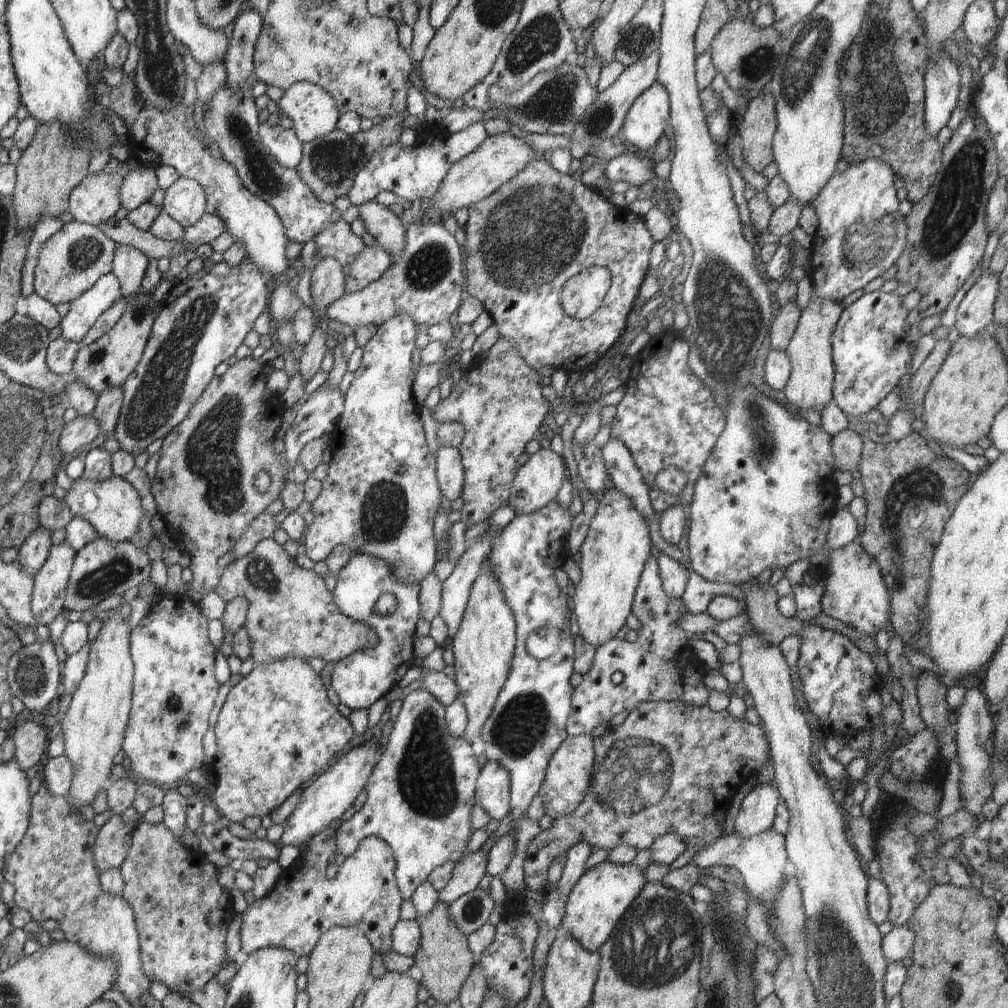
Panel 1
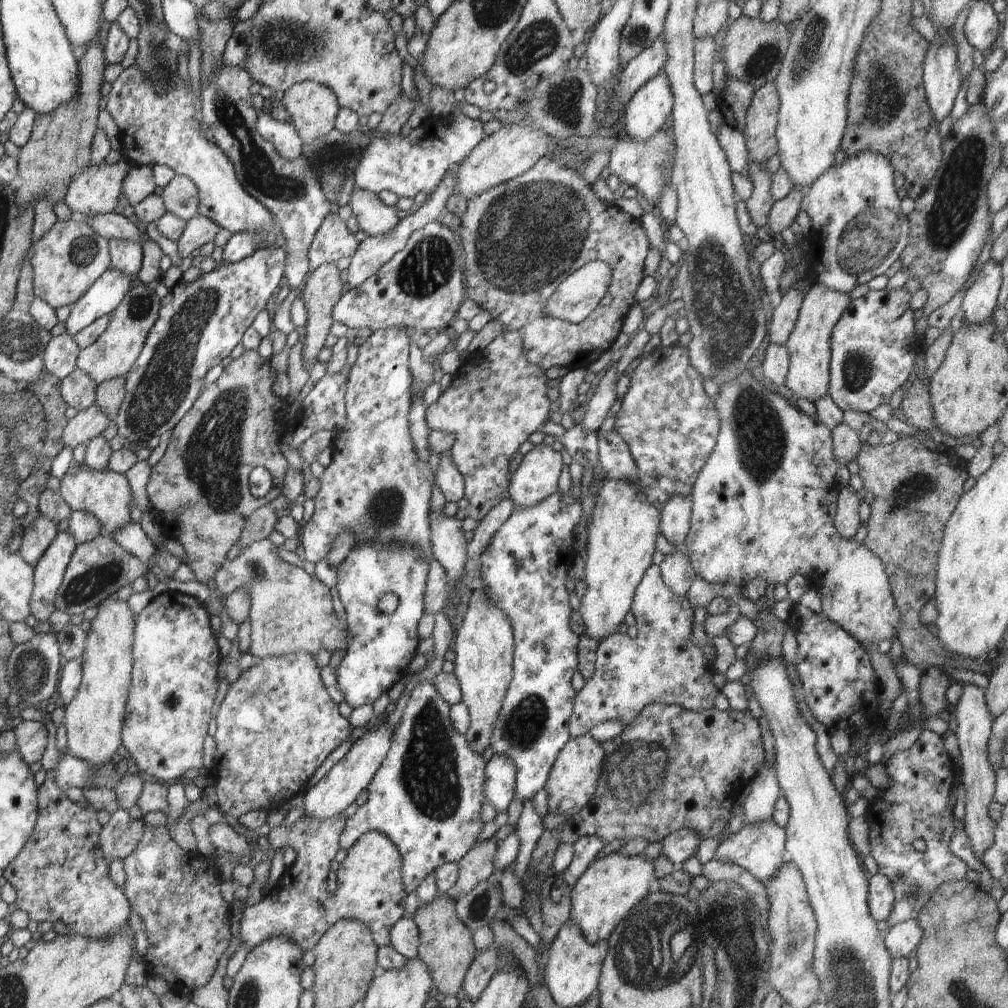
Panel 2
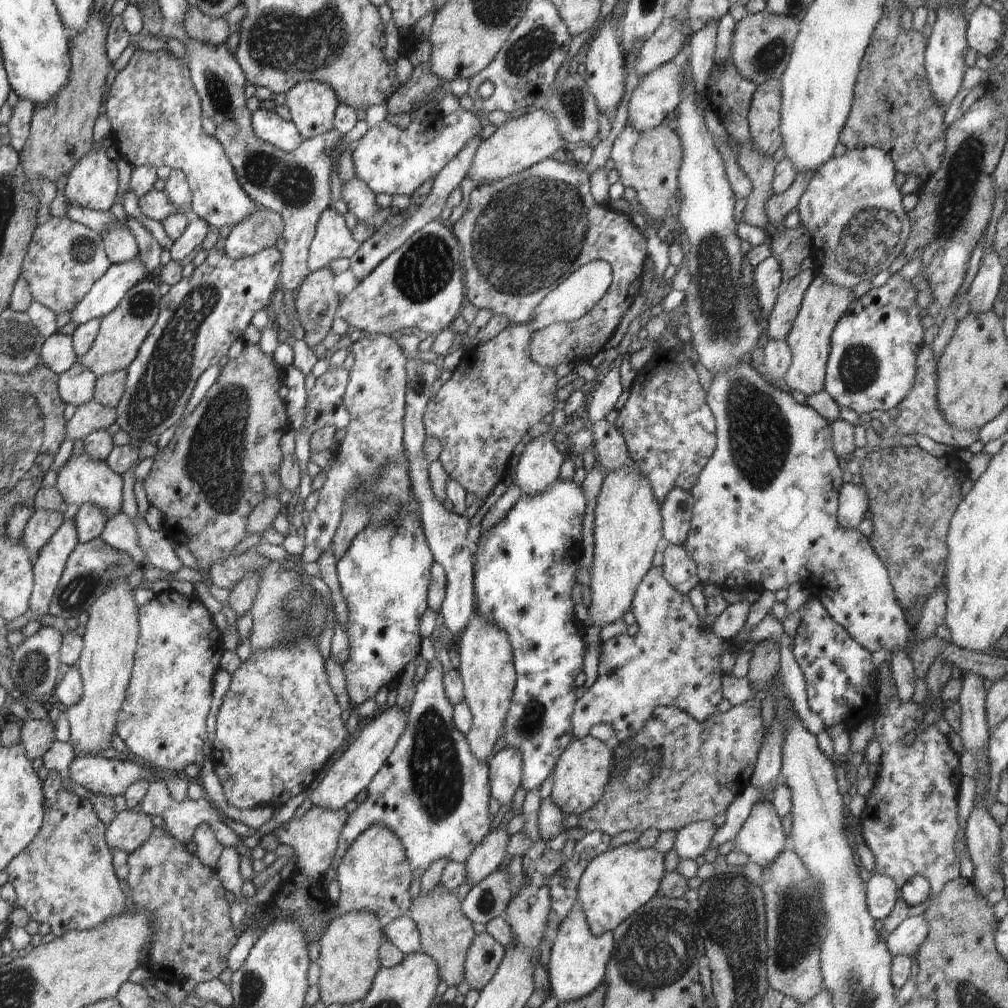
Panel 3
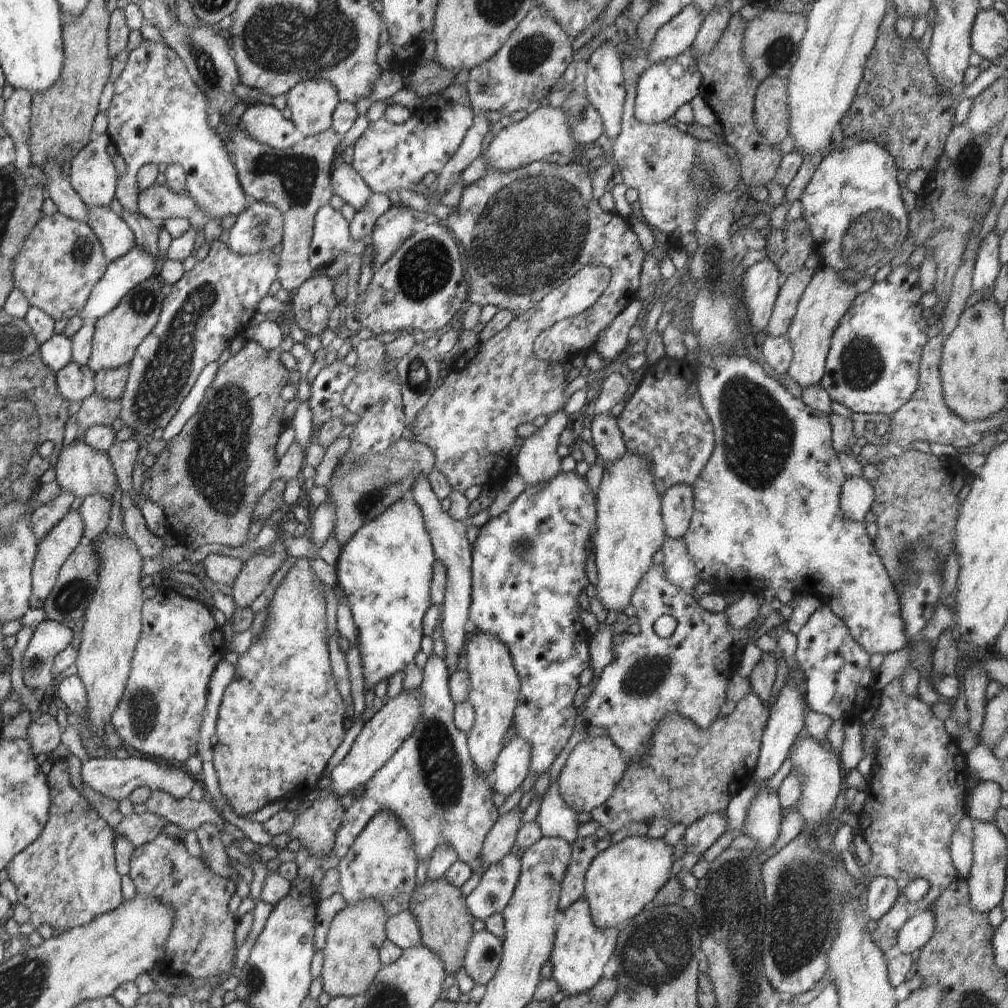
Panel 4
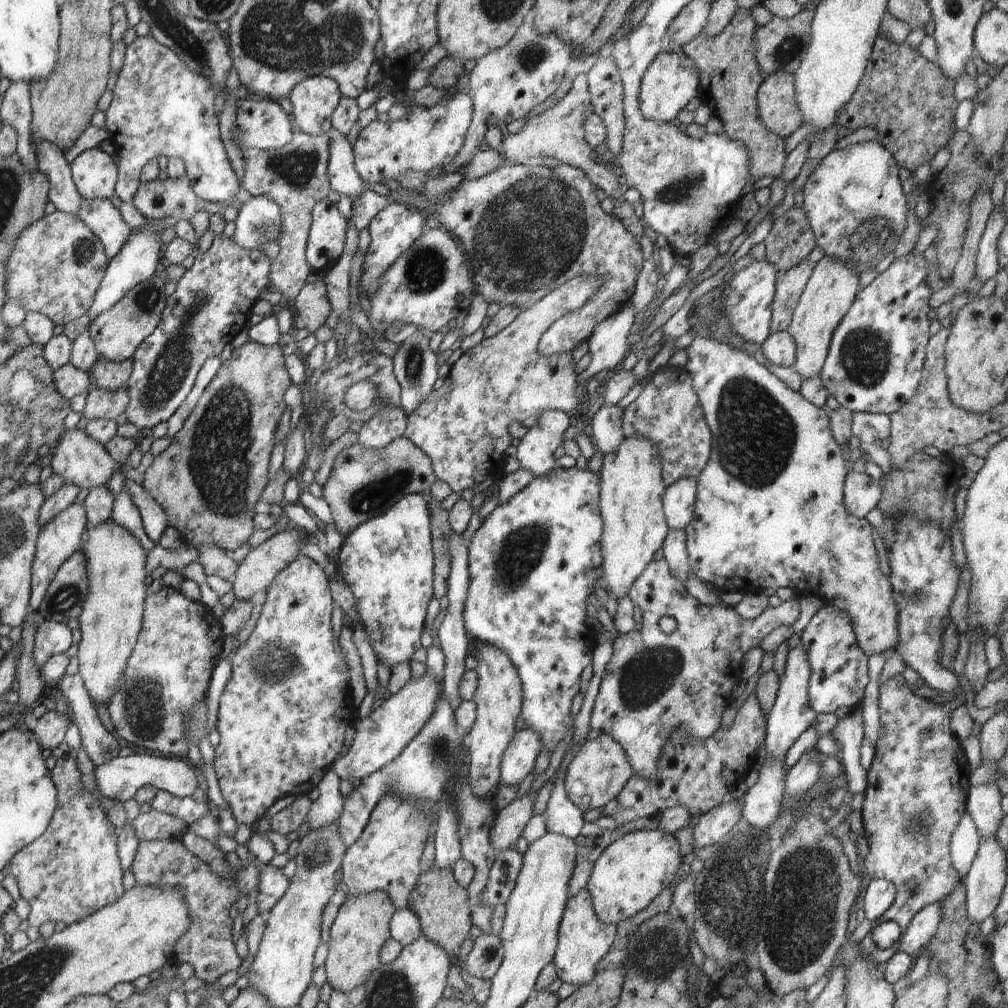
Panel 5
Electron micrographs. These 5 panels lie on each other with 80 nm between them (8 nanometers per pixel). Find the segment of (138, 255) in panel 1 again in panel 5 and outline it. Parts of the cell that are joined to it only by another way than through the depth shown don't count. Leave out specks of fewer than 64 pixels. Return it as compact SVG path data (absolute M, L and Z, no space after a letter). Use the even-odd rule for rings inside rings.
M82 199L82 206L78 210L77 218L82 220L89 230L100 240L106 252L108 260L112 260L120 248L124 248L128 236L130 236L131 229L122 220L120 212L111 204L111 200L84 200Z

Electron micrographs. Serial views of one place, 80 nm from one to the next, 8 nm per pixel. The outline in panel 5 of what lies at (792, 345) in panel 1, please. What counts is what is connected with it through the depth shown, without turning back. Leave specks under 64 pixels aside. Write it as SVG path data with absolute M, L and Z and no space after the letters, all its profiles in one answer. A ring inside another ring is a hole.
M826 255L814 266L804 293L793 311L791 324L786 329L797 347L796 363L792 368L802 379L821 375L833 333L850 311L860 290L859 274L858 270L850 268L843 261Z

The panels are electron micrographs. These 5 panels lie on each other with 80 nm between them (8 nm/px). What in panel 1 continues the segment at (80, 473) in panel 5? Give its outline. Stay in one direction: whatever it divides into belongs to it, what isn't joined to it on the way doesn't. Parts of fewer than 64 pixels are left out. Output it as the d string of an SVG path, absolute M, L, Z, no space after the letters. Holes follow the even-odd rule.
M112 475L104 480L90 480L80 477L74 479L64 497L73 515L86 519L98 532L100 537L115 543L131 542L131 538L139 533L138 524L144 516L141 498L135 488L124 477Z

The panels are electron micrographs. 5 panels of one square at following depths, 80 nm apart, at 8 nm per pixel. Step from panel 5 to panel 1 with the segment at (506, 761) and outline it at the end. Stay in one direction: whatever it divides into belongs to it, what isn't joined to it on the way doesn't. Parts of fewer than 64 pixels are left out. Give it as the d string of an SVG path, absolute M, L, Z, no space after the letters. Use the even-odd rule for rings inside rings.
M487 761L481 768L475 793L475 804L484 808L491 819L502 820L511 810L510 775L496 761Z

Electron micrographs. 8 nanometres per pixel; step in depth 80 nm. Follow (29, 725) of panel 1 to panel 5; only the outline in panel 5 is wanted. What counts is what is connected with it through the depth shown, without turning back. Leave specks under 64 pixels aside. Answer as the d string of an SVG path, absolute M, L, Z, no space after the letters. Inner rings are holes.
M58 710L49 712L47 711L42 718L36 720L32 734L36 736L38 744L42 750L53 750L60 746L65 740L64 735L68 725L71 724L71 718L60 714Z

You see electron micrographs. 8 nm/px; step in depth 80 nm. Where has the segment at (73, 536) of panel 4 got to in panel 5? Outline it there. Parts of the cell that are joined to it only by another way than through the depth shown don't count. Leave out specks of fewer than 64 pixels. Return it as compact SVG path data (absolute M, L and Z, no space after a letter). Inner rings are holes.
M80 502L70 505L64 511L61 511L59 516L42 526L37 539L37 550L31 569L32 594L29 601L31 612L38 612L40 604L45 599L49 584L60 569L60 566L68 558L71 558L72 554L80 550L82 534L87 526L85 507Z

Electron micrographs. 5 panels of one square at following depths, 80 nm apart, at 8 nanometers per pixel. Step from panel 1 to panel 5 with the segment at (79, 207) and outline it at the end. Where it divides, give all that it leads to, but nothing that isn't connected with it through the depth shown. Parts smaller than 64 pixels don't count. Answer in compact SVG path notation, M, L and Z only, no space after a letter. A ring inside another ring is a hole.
M99 146L82 152L72 162L71 176L84 200L110 200L117 184L117 165Z

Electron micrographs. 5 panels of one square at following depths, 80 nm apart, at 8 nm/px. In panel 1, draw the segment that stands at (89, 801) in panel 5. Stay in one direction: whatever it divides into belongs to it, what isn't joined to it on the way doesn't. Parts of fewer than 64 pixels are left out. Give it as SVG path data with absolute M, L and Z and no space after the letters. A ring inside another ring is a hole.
M43 780L31 798L28 830L1 874L15 888L11 908L24 909L39 923L52 918L58 922L66 941L114 959L119 968L116 989L132 1004L149 992L151 980L142 968L132 908L122 897L105 893L101 887L101 870L94 860L96 832L93 821L84 819L67 798L51 793Z

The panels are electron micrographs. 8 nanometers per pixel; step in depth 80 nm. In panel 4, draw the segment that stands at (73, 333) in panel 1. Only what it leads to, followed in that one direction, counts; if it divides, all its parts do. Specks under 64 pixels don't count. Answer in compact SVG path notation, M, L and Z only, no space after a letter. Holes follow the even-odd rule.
M135 245L126 256L108 264L104 276L94 284L94 288L92 288L92 292L90 292L84 308L78 312L78 316L84 320L84 323L90 319L94 322L98 321L102 316L106 316L106 314L112 312L116 308L116 305L120 303L120 300L123 300L124 296L132 288L157 275L158 269L159 263L146 250L142 250L140 246Z

